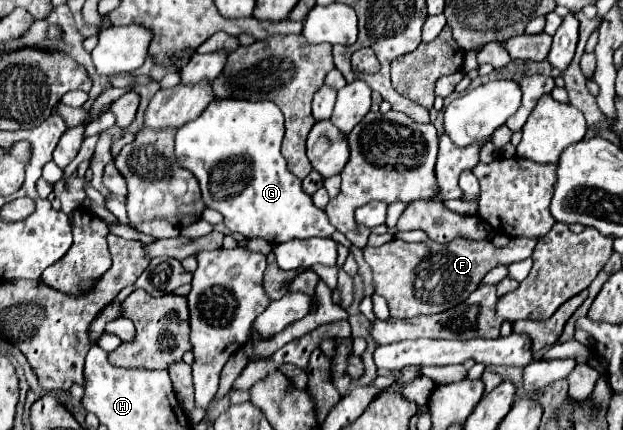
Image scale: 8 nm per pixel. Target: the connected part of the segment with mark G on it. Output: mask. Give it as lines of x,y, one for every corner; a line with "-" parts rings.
212,100
196,120
178,128
176,158
180,166
198,178
204,204
218,210
232,232
248,240
264,238
270,244
312,236
328,238
336,228
330,224
326,212
316,208
312,198
302,190
302,182
288,170
280,154
282,136
284,116
274,102

